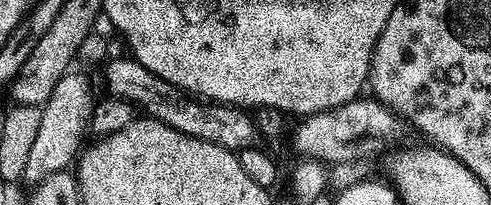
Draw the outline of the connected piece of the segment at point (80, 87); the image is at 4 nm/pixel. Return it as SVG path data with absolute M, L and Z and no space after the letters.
M75 74L63 75L61 81L57 81L57 86L53 88L53 93L49 93L46 103L42 104L41 125L25 165L22 178L24 184L36 185L53 173L68 170L76 162L84 146L83 134L86 136L89 131L93 98L91 99L91 87L86 79Z

